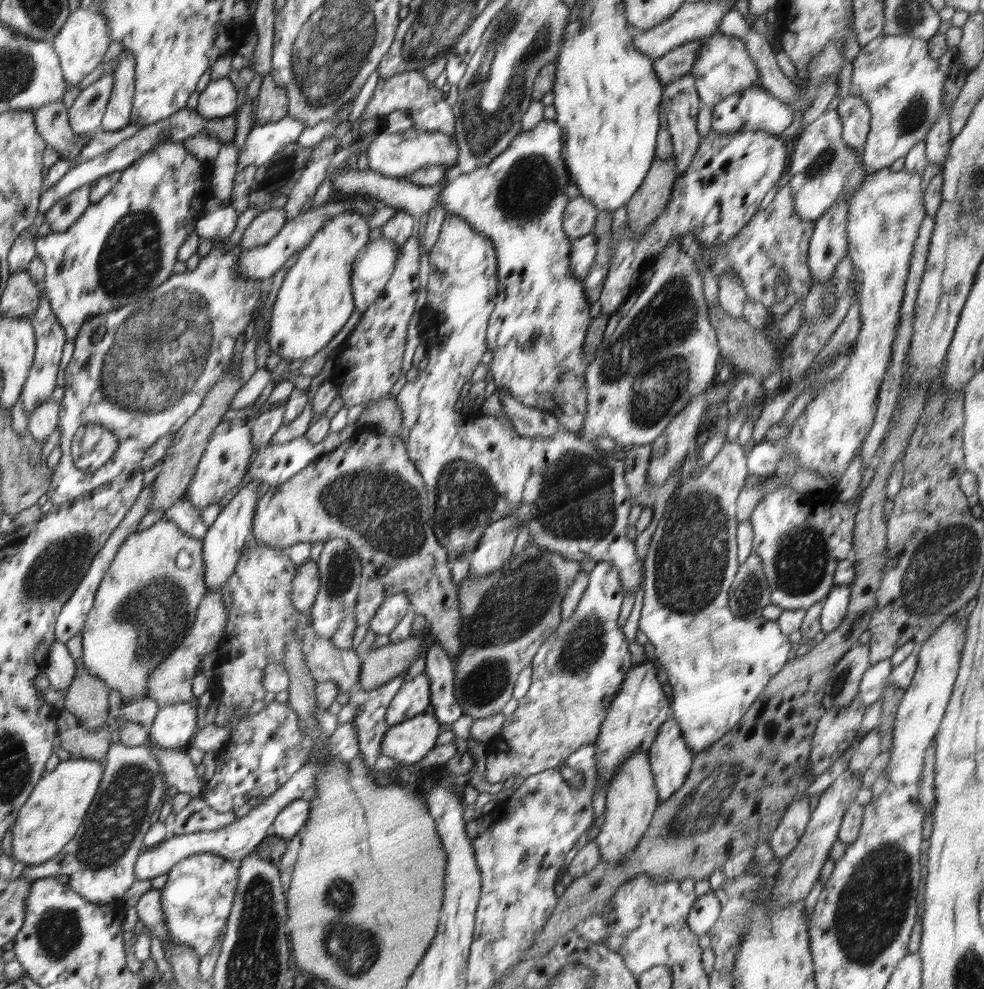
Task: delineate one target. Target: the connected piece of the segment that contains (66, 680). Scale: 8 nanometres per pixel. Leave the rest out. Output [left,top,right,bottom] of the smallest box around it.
[46,642,75,692]

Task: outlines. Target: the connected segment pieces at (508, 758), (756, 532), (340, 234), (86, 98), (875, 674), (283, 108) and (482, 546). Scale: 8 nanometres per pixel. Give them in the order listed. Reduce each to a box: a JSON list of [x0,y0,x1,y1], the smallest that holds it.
[[486,561,632,784],[749,481,863,610],[266,212,369,362],[68,74,114,135],[858,659,892,707],[255,74,288,125],[470,515,520,580]]

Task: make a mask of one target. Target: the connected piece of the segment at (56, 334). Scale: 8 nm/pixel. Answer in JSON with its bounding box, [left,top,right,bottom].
[21,283,67,416]

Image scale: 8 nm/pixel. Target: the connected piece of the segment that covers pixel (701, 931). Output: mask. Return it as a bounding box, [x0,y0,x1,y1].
[687,890,721,937]

